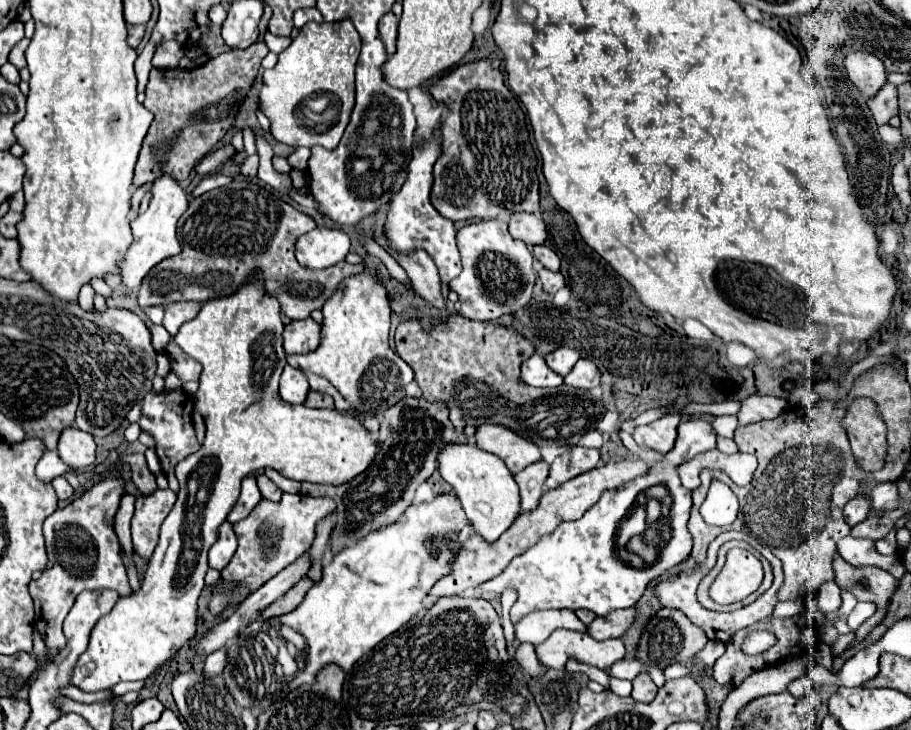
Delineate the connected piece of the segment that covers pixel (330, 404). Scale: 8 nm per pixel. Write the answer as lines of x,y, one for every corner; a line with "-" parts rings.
314,391
308,393
304,405
306,405
306,407
314,407
314,409
322,409
322,407
324,407
324,409
334,409
334,401
332,401
332,397
328,397
328,395
320,395
320,393
314,393

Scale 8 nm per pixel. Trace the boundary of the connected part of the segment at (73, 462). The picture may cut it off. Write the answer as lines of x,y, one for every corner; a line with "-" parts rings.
68,427
60,435
58,455
74,471
92,465
94,457
96,457
94,453
96,453
96,443
94,443
92,435
88,435
86,431
80,431
76,427

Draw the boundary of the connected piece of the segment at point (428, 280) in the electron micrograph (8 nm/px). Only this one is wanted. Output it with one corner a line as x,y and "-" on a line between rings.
390,251
396,261
406,269
410,281
412,281
412,287
416,289
416,293
422,297
422,299
432,299
430,303
434,307
440,307
440,309
446,309
446,299
442,297
440,293
440,277
438,277
438,269
434,265
434,261
430,259
430,255
426,251
414,251
410,255
396,255
394,251

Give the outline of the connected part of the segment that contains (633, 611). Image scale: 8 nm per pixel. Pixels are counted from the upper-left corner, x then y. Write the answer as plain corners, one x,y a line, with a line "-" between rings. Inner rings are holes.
636,607
612,611
608,617
596,617
588,625
588,633
592,637
596,637
598,641
604,641
604,639
610,639
610,637
622,637
634,625
636,615
638,615

